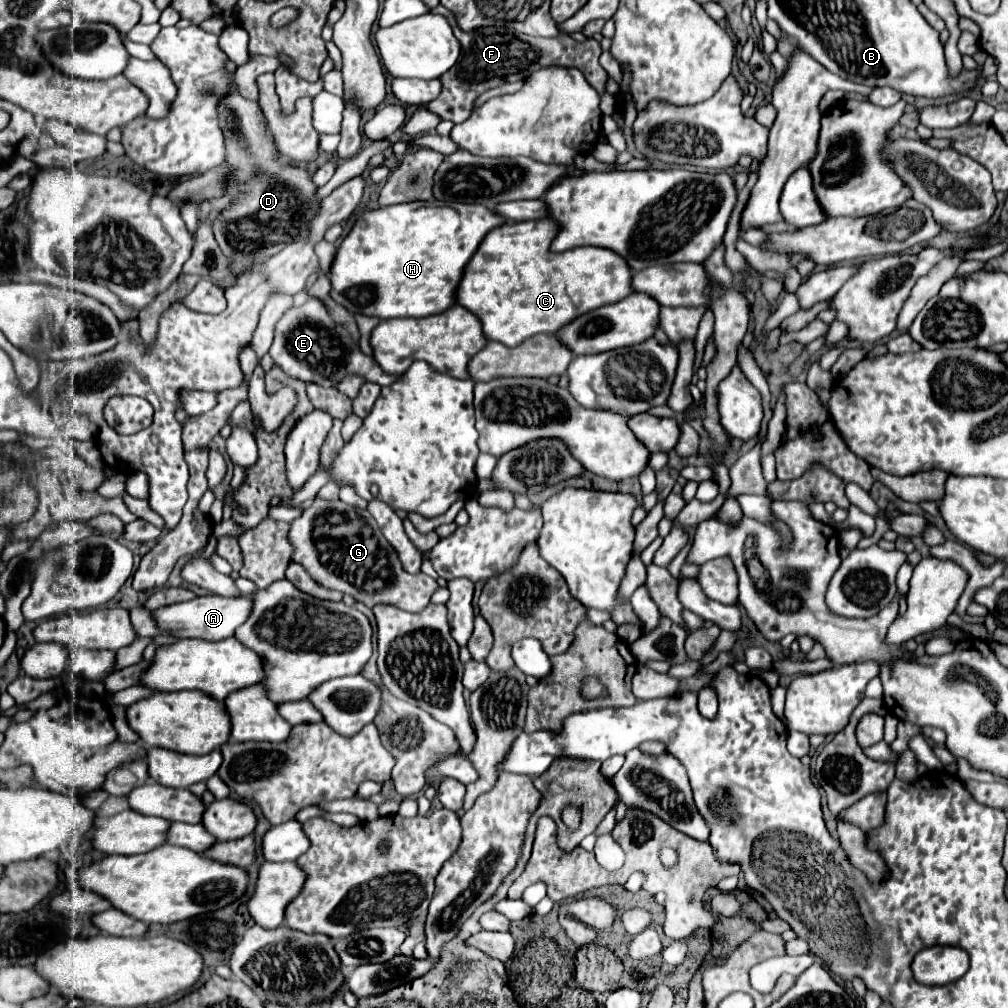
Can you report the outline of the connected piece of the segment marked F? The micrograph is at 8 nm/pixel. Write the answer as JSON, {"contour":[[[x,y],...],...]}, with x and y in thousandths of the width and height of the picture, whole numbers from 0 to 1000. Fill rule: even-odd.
{"contour":[[[436,4],[428,12],[438,14],[445,20],[449,34],[457,44],[457,56],[455,56],[453,63],[449,67],[445,67],[445,71],[441,71],[441,75],[436,75],[436,79],[439,83],[438,95],[434,95],[434,99],[428,99],[426,103],[416,103],[416,107],[424,107],[426,111],[438,115],[438,119],[447,119],[449,123],[461,121],[463,115],[467,113],[467,109],[471,107],[471,99],[479,91],[493,87],[501,81],[521,79],[525,73],[529,73],[531,69],[535,69],[539,65],[574,67],[576,73],[580,75],[580,79],[594,93],[600,91],[602,71],[594,63],[596,46],[588,38],[582,38],[580,42],[570,42],[566,36],[559,36],[559,34],[555,34],[551,38],[531,38],[531,36],[515,36],[503,28],[491,28],[491,26],[475,28],[475,30],[469,30],[463,34],[463,32],[455,30],[451,16],[441,6]]]}

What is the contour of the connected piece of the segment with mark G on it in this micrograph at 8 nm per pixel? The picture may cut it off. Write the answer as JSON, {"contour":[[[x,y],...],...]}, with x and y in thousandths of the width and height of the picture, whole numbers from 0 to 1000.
{"contour":[[[313,494],[309,504],[301,506],[299,514],[289,518],[287,536],[291,536],[291,558],[299,560],[314,579],[338,585],[366,603],[372,599],[390,599],[404,607],[418,607],[436,583],[436,579],[420,567],[402,567],[394,548],[382,536],[370,512],[338,496]]]}

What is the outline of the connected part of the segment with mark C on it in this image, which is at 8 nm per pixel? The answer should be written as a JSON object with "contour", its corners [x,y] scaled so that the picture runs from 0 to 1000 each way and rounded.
{"contour":[[[545,216],[529,220],[501,220],[497,226],[489,226],[489,230],[481,234],[477,246],[473,246],[469,258],[465,264],[461,264],[461,276],[457,276],[457,286],[453,286],[453,302],[475,315],[483,337],[509,345],[525,333],[537,329],[549,331],[568,315],[586,310],[588,306],[614,300],[628,290],[626,268],[622,260],[606,248],[580,244],[563,248],[559,252],[545,250],[545,242],[553,234],[553,228],[553,222]]]}

